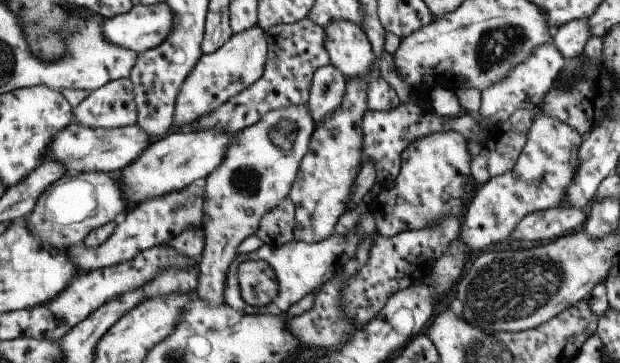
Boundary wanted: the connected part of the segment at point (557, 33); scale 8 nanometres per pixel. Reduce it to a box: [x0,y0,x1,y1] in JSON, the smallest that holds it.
[550,18,591,60]

